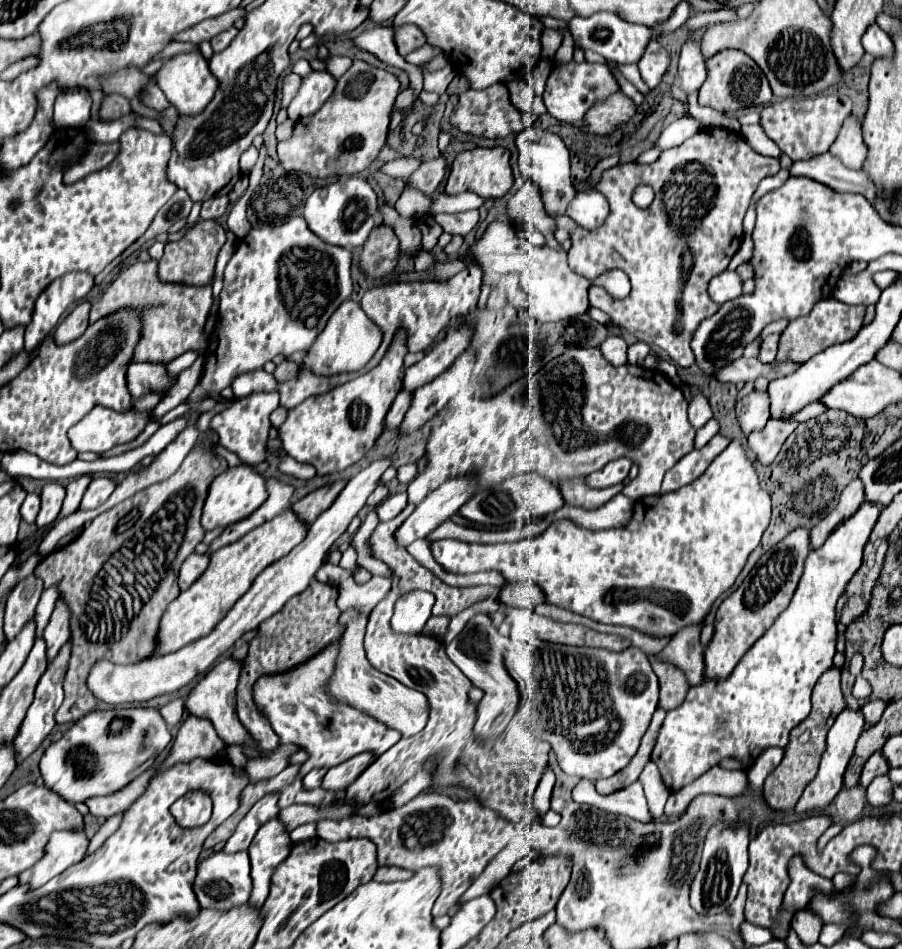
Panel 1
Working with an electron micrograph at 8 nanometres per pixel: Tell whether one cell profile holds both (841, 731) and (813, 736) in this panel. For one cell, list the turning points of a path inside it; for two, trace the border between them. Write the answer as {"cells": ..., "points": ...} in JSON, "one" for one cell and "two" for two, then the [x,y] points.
{"cells":"two","points":[[794,809],[805,787],[817,775],[829,729],[833,726],[839,713],[846,708]]}

